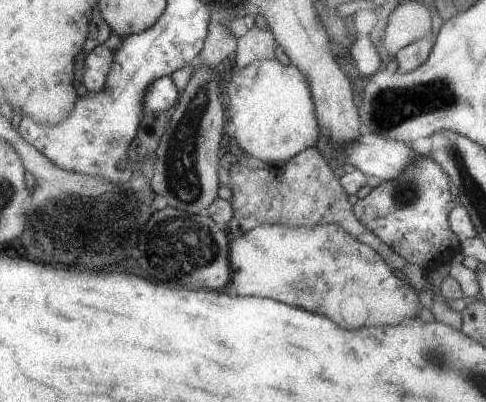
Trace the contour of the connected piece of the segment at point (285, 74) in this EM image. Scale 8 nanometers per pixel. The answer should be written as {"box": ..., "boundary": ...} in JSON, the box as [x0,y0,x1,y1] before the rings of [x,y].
{"box":[227,59,315,164],"boundary":[[[277,59],[254,61],[244,68],[234,68],[227,88],[233,140],[238,148],[265,163],[283,164],[301,150],[312,146],[315,137],[315,104],[309,79],[292,66],[285,66]]]}

